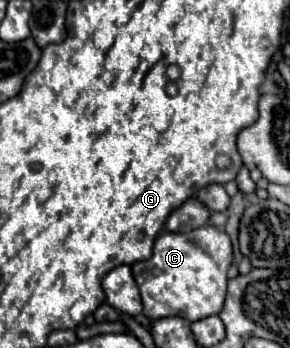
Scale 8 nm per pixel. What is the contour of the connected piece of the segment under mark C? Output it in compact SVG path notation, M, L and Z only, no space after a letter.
M204 225L188 233L162 231L154 241L152 257L132 265L132 275L144 305L142 313L152 321L162 317L184 317L188 321L198 321L220 313L226 297L226 273L230 265L230 237L214 225Z

